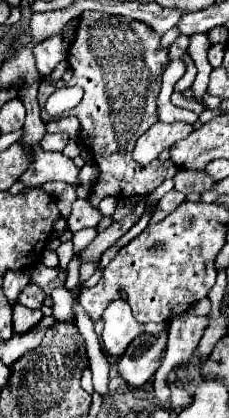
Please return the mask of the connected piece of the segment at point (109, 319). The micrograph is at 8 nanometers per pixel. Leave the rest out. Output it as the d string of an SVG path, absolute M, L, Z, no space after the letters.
M113 301L103 313L105 329L101 333L101 341L105 345L107 355L121 357L125 353L129 343L145 332L152 332L157 336L168 323L150 323L141 325L131 315L131 307L125 301Z

